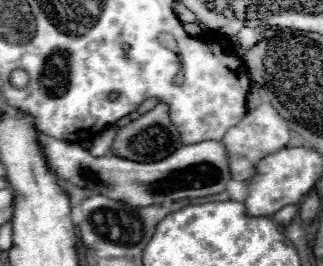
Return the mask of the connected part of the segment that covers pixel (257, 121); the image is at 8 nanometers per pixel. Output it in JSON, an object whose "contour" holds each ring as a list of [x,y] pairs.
{"contour":[[[260,103],[254,111],[248,111],[242,117],[242,121],[232,129],[228,129],[228,133],[222,139],[222,143],[228,149],[232,179],[248,181],[248,177],[256,173],[256,161],[268,157],[268,153],[276,153],[276,149],[284,149],[288,141],[290,141],[288,123],[280,117],[280,113],[270,103]]]}

